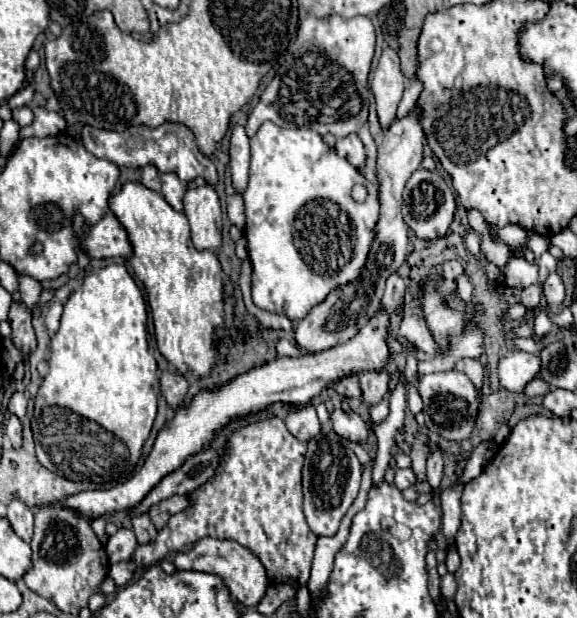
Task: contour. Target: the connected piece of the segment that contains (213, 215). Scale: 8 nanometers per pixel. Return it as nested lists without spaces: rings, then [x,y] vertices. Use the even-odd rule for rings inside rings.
[[[212,186],[186,188],[184,212],[190,220],[192,242],[198,250],[216,250],[222,242],[222,210]]]

